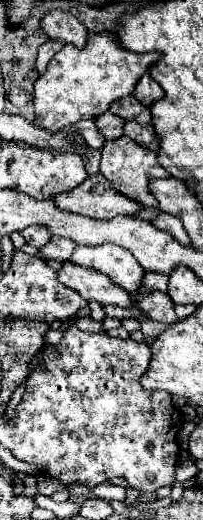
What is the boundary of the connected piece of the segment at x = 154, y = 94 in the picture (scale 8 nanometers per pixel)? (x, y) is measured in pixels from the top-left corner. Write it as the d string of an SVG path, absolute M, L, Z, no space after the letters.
M145 72L143 78L139 80L137 88L135 88L135 98L137 98L137 100L143 100L143 104L151 106L153 102L157 102L157 100L163 98L163 96L165 96L163 88L151 78L149 72Z

